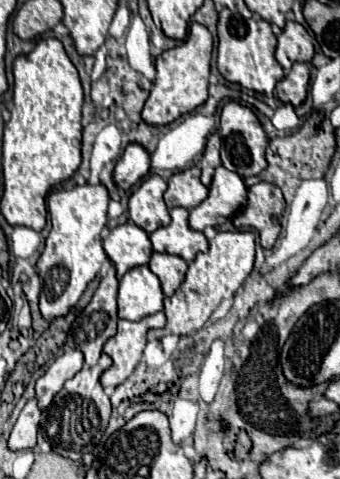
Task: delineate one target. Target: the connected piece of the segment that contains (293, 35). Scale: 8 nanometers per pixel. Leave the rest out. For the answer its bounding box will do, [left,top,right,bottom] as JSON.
[275,22,315,72]

